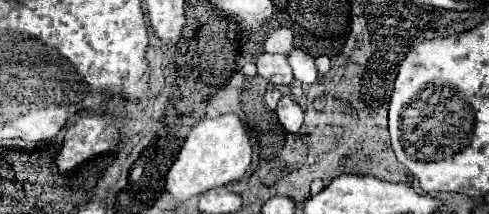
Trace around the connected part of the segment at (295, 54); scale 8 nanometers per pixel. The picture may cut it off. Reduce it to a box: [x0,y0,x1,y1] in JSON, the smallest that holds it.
[288,46,318,86]

